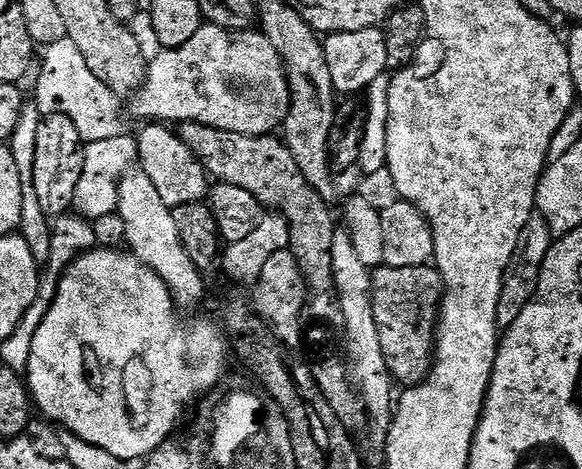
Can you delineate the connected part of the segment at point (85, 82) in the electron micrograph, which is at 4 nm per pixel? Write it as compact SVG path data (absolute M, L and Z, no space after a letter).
M64 38L57 43L47 44L43 48L44 60L39 60L40 76L36 79L36 96L34 102L40 110L41 116L65 115L74 121L81 140L85 144L94 141L106 141L110 137L122 134L120 127L121 100L90 69L86 69L86 61L82 53L78 53L78 45L74 41Z

